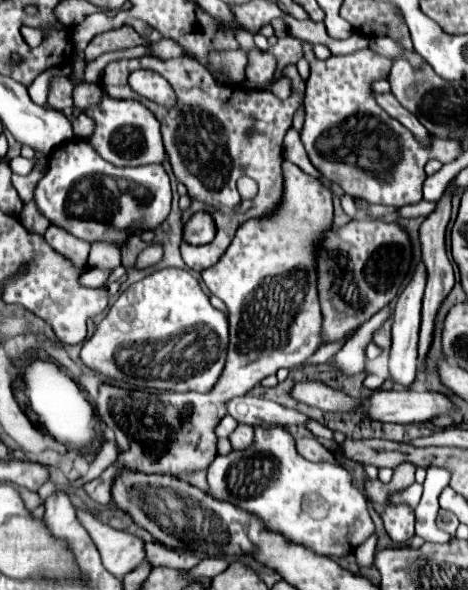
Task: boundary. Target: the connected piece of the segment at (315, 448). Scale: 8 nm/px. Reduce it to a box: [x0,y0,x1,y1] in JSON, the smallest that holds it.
[297,437,341,465]

